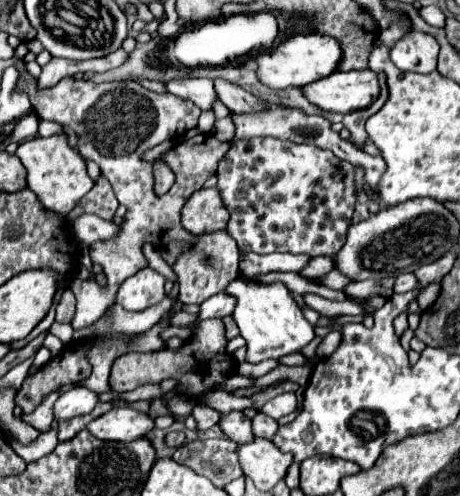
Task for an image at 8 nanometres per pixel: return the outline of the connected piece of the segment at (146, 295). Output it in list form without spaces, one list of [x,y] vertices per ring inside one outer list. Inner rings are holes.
[[[147,266],[119,286],[117,304],[121,304],[129,312],[137,312],[151,304],[157,304],[165,298],[165,280],[167,278],[163,274]]]

